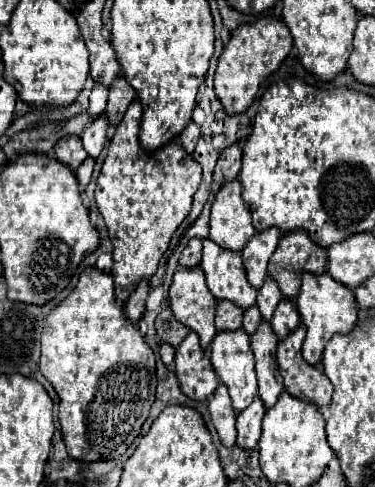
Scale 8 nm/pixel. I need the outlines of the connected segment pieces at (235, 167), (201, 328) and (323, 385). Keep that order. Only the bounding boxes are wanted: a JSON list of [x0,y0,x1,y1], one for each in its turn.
[[213,144,241,186],[169,268,217,348],[277,324,333,406]]

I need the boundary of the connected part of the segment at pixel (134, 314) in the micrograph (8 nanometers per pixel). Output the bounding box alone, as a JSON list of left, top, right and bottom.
[125,280,149,322]

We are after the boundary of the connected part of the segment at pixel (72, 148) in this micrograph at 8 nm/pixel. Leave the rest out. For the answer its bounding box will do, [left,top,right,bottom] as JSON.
[55,136,87,170]

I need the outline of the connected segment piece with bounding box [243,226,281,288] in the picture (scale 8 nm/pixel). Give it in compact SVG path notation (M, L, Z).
M267 228L263 232L257 232L249 244L243 248L243 264L247 270L247 280L251 282L251 286L261 288L265 276L267 276L267 264L271 254L277 248L277 242L281 238L281 230L279 228Z

